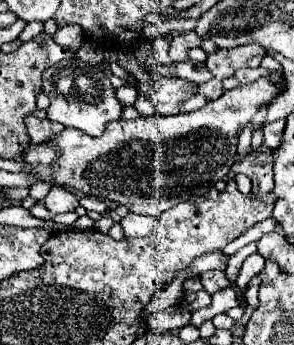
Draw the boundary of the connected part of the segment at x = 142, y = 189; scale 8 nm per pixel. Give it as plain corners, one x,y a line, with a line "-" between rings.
257,80
253,84
243,84
235,90
225,92
221,98
207,102
203,108
189,114
173,116
147,116
139,120
115,120
109,122
103,136
91,138
77,132
77,128
65,128
61,134
53,136
43,144
29,144
23,152
23,162
27,164
27,174
39,178
47,184
63,184
85,196
97,196
123,204
133,214
157,218
161,212
173,208
181,202
193,202
197,196
205,196
215,182
227,178
231,166
235,164
237,138
241,130
251,122
259,108
277,96
271,80

